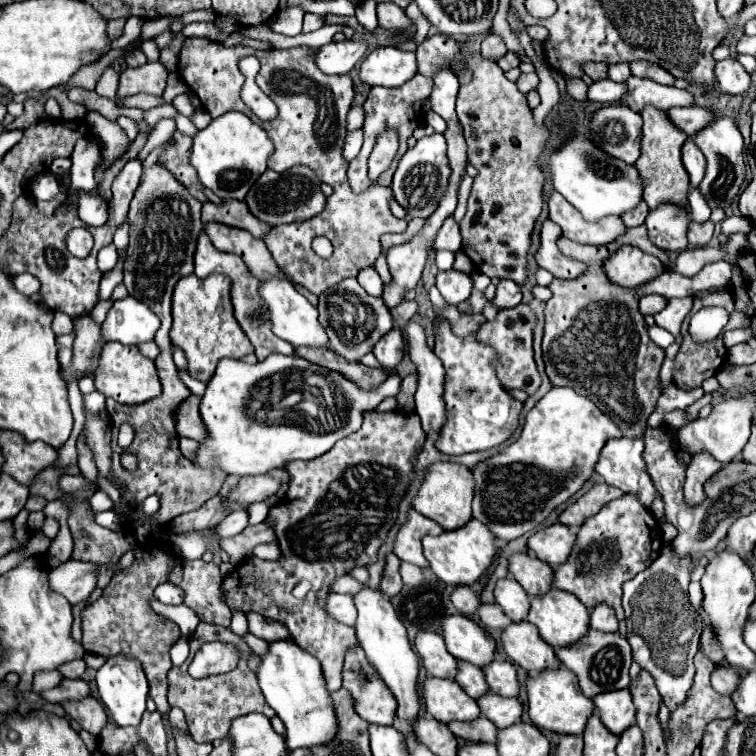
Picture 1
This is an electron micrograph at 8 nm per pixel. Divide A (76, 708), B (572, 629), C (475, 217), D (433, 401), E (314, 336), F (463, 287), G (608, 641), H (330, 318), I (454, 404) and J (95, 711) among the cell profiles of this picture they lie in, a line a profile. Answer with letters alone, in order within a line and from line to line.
A J
B
C
D
E
F
G
H
I

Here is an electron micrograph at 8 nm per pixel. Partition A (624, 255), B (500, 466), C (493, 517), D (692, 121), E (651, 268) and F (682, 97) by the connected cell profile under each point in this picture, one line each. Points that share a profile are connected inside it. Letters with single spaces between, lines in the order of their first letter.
A E
B C
D
F

